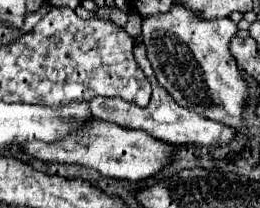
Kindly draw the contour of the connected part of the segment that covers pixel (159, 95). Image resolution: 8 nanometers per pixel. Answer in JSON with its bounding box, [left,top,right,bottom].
[89,41,233,145]

